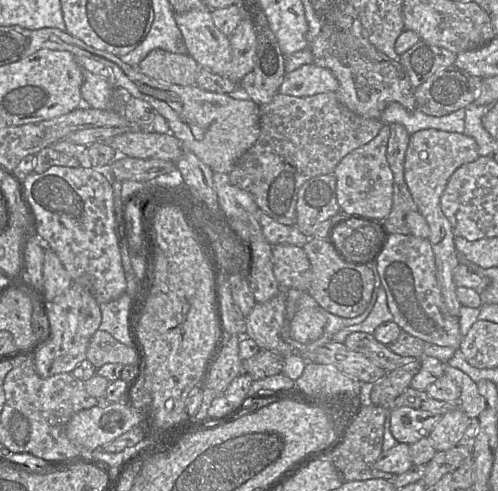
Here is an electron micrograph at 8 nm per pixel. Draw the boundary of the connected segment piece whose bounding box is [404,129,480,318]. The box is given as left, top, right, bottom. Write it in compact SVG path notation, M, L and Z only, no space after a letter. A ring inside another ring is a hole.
M424 129L410 135L404 160L404 180L417 206L418 212L426 220L436 265L436 279L449 314L459 316L461 304L457 299L453 272L459 264L459 254L454 245L454 234L448 219L441 210L440 199L452 174L462 165L480 157L474 138L464 133L447 132L436 129Z

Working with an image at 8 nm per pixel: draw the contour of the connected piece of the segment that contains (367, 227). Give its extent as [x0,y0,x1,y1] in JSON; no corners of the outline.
[332,220,381,264]

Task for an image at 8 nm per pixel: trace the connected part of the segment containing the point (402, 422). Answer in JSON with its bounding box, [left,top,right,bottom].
[389,406,442,445]

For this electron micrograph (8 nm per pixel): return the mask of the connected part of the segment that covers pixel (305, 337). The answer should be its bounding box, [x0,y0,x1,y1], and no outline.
[289,292,326,343]

